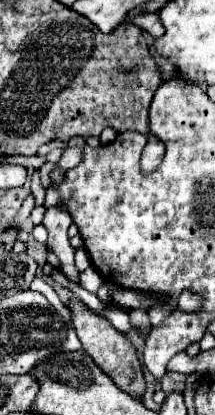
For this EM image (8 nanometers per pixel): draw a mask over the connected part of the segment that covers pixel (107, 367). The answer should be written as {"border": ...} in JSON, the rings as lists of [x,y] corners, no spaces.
{"border":[[[70,299],[68,309],[72,313],[72,323],[74,323],[74,329],[78,333],[78,339],[82,343],[82,347],[88,351],[88,355],[94,359],[94,363],[108,377],[112,377],[114,383],[120,389],[124,389],[132,397],[140,399],[142,393],[144,393],[144,385],[146,383],[144,383],[144,375],[142,375],[142,365],[140,365],[138,357],[136,357],[136,349],[130,343],[130,339],[124,333],[120,333],[118,329],[114,329],[112,323],[104,315],[98,315],[94,311],[90,311],[80,299]]]}

